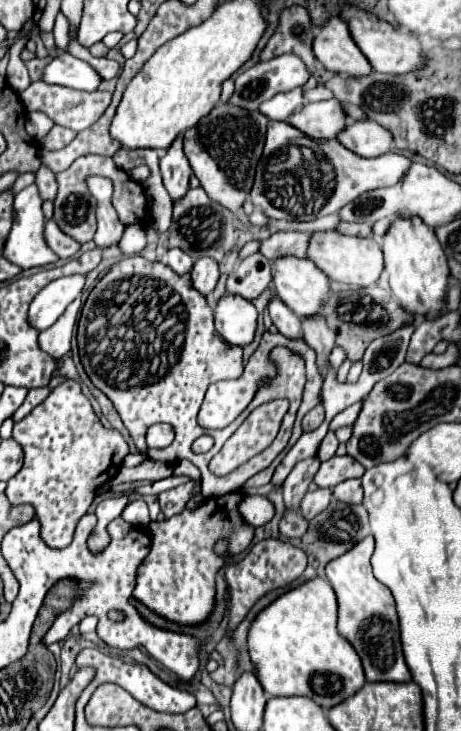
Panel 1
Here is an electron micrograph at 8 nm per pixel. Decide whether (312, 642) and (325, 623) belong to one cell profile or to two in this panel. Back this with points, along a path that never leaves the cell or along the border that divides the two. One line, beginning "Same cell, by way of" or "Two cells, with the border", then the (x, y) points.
Same cell, by way of (321, 632)

